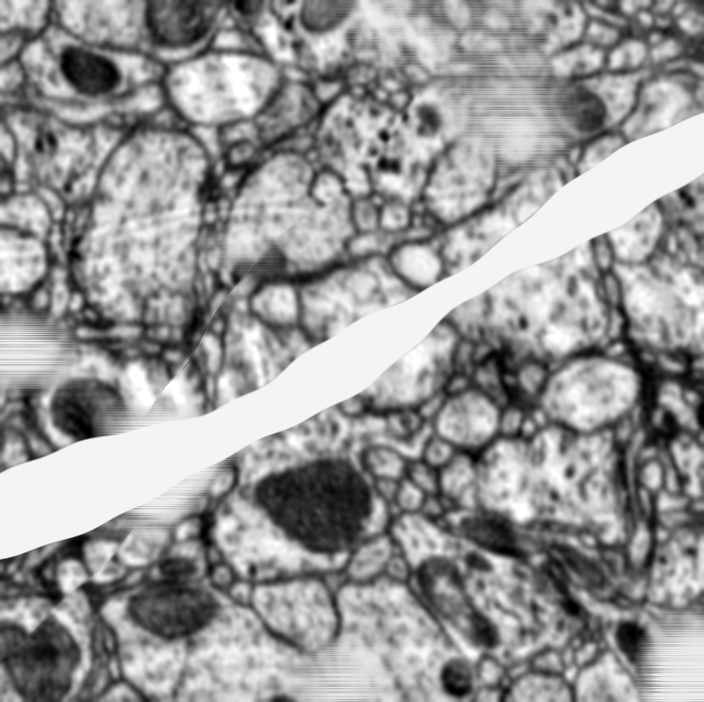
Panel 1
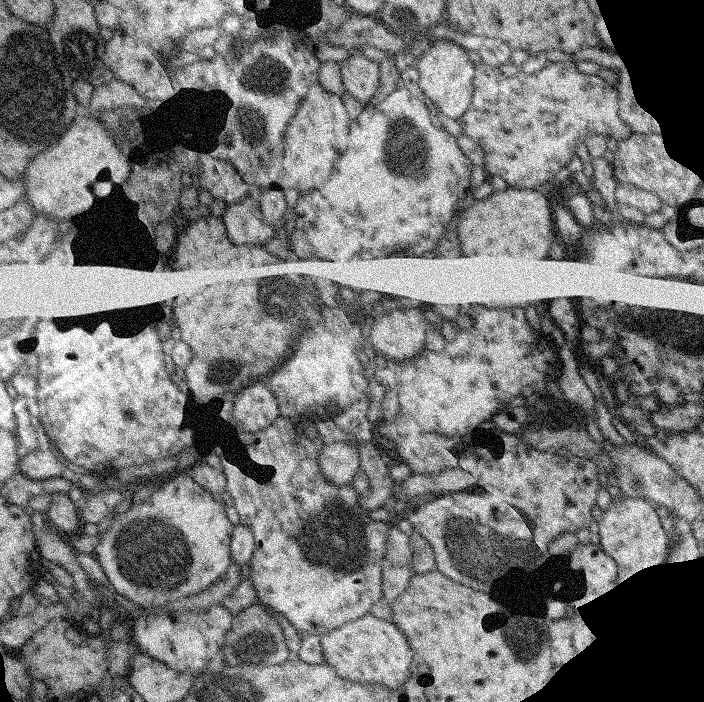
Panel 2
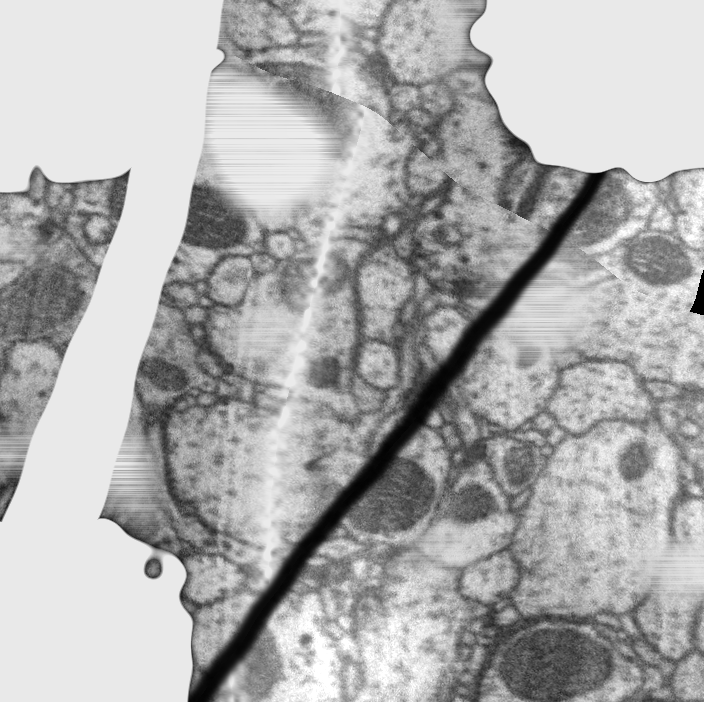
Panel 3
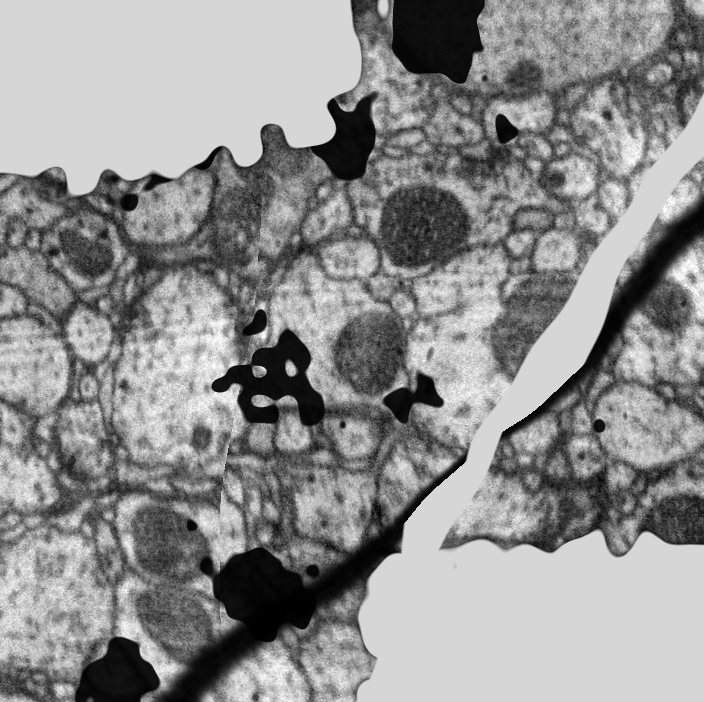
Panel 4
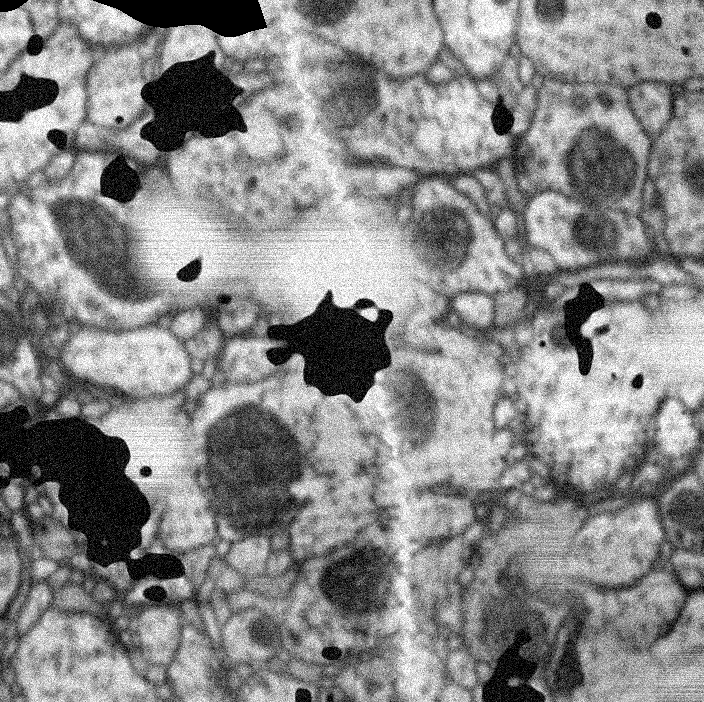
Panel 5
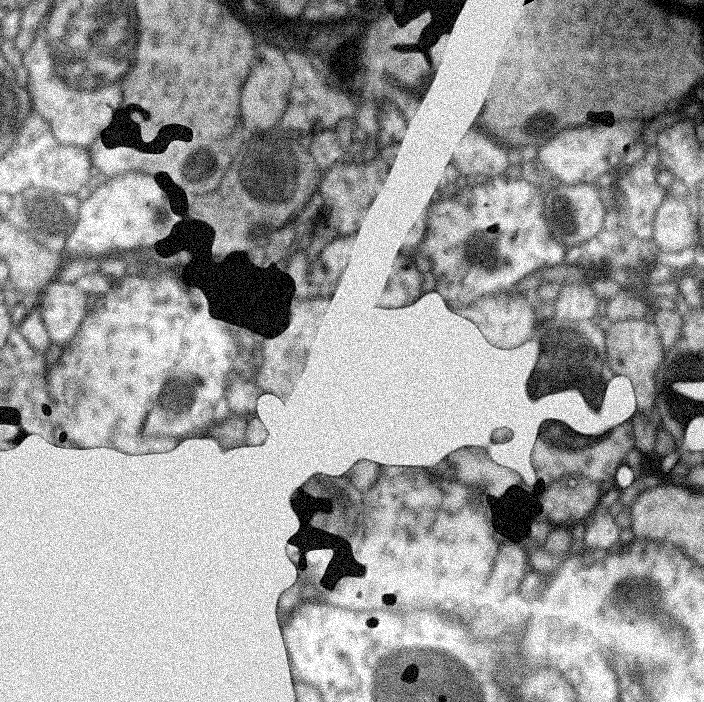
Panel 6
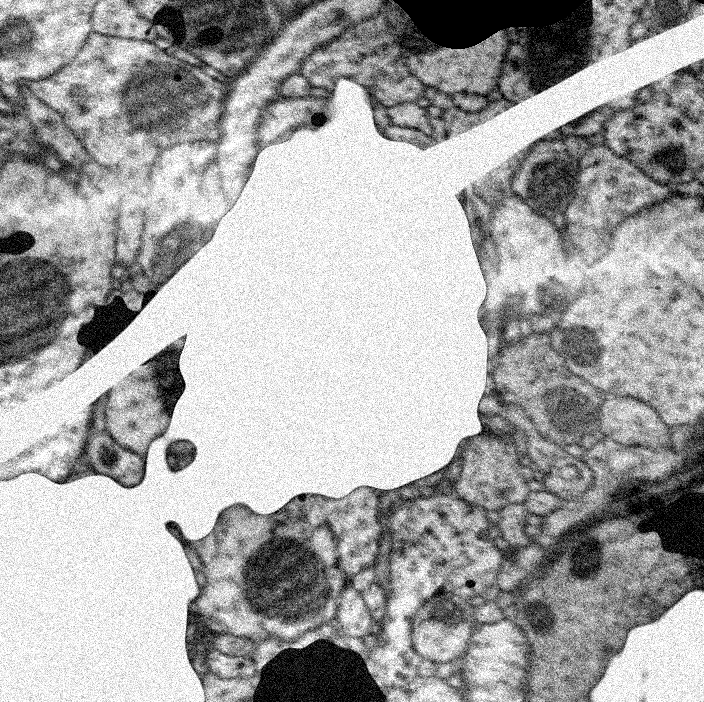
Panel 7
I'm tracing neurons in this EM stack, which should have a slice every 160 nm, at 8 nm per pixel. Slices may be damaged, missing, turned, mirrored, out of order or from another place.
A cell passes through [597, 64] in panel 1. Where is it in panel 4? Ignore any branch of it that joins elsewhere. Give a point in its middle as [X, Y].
[572, 178]

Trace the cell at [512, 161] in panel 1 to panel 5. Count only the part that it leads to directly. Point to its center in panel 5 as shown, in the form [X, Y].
[248, 555]

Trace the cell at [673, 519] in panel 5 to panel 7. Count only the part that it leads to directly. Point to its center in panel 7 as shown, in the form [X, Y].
[545, 182]

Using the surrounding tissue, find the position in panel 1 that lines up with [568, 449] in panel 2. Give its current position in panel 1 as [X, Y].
[586, 589]

